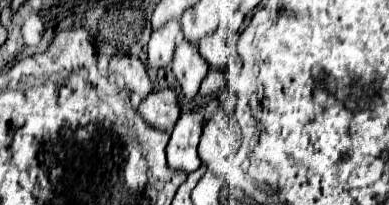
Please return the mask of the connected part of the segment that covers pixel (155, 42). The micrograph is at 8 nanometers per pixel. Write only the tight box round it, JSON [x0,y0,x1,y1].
[149,21,181,67]

